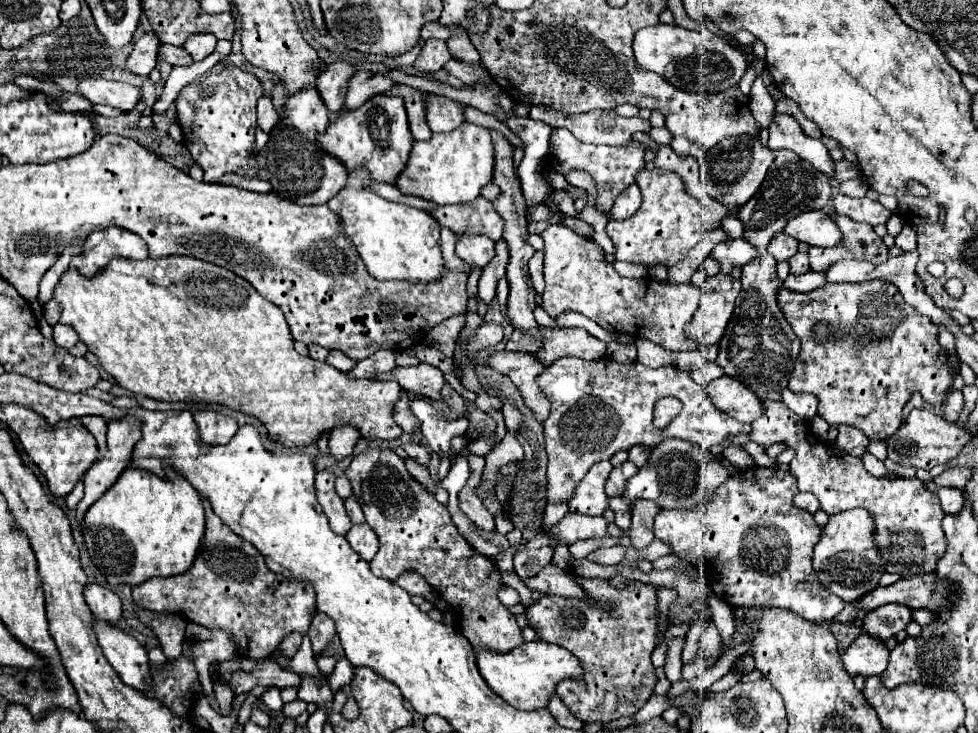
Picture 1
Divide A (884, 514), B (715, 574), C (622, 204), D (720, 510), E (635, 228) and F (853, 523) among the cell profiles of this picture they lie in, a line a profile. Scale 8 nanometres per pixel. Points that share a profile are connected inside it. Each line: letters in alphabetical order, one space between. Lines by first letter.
A
B D
C
E
F

